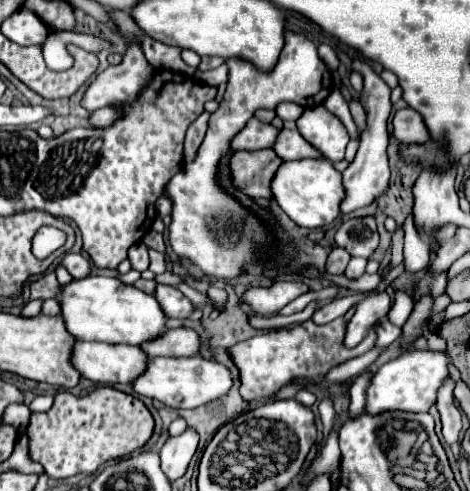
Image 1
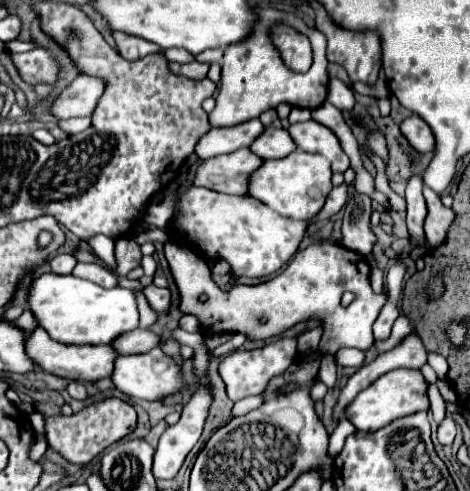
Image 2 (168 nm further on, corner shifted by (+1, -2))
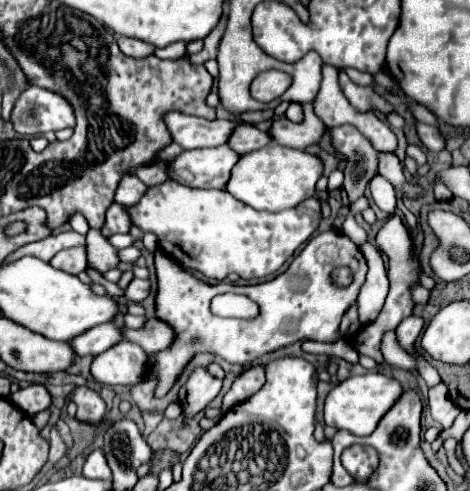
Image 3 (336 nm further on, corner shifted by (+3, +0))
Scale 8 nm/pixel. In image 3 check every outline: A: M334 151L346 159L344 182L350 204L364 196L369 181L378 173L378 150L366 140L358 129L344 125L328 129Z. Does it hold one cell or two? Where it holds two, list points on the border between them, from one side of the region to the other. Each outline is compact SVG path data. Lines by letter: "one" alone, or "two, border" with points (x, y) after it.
A: one

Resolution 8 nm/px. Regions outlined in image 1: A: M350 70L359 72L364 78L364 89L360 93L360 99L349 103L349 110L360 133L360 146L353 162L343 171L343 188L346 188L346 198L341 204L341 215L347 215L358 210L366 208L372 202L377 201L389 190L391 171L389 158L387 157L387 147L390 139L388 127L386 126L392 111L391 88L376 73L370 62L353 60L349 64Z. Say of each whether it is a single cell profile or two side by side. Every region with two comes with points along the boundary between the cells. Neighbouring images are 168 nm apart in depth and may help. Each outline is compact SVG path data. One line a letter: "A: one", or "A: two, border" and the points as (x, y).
A: two, border (359, 100), (365, 113), (363, 131)

